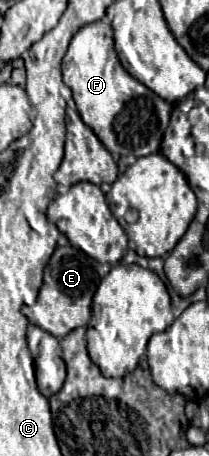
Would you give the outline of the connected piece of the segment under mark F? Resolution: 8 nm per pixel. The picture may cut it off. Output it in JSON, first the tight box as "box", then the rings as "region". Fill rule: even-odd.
{"box":[62,20,172,158],"region":[[[98,20],[78,30],[62,60],[62,74],[64,84],[72,90],[80,118],[84,118],[86,126],[92,126],[112,154],[134,154],[140,158],[158,152],[172,106],[124,70],[114,50],[110,22]]]}

